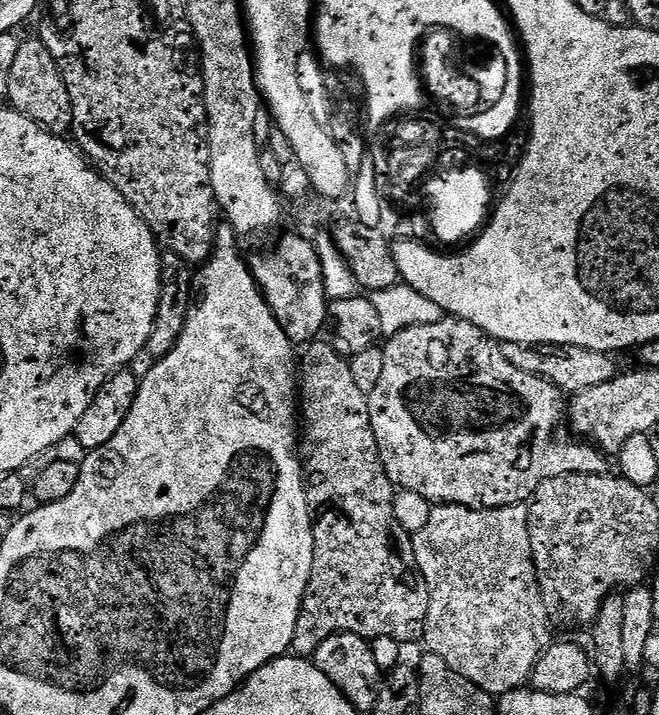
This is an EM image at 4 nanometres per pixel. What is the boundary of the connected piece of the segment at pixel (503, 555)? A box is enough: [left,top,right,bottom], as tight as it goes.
[411,504,553,698]

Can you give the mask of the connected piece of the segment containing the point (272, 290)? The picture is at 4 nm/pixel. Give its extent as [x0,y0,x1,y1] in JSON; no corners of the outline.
[250,234,329,346]

